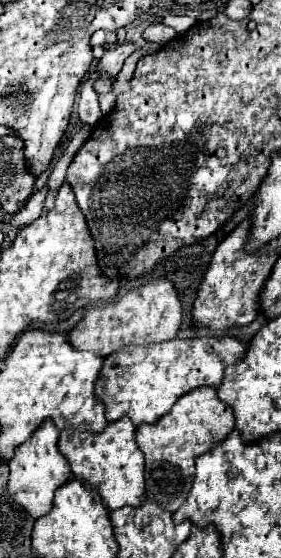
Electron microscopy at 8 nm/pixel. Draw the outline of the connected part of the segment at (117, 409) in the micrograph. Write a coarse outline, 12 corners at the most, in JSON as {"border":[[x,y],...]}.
{"border":[[172,339],[104,359],[106,421],[156,423],[242,359],[236,339]]}

